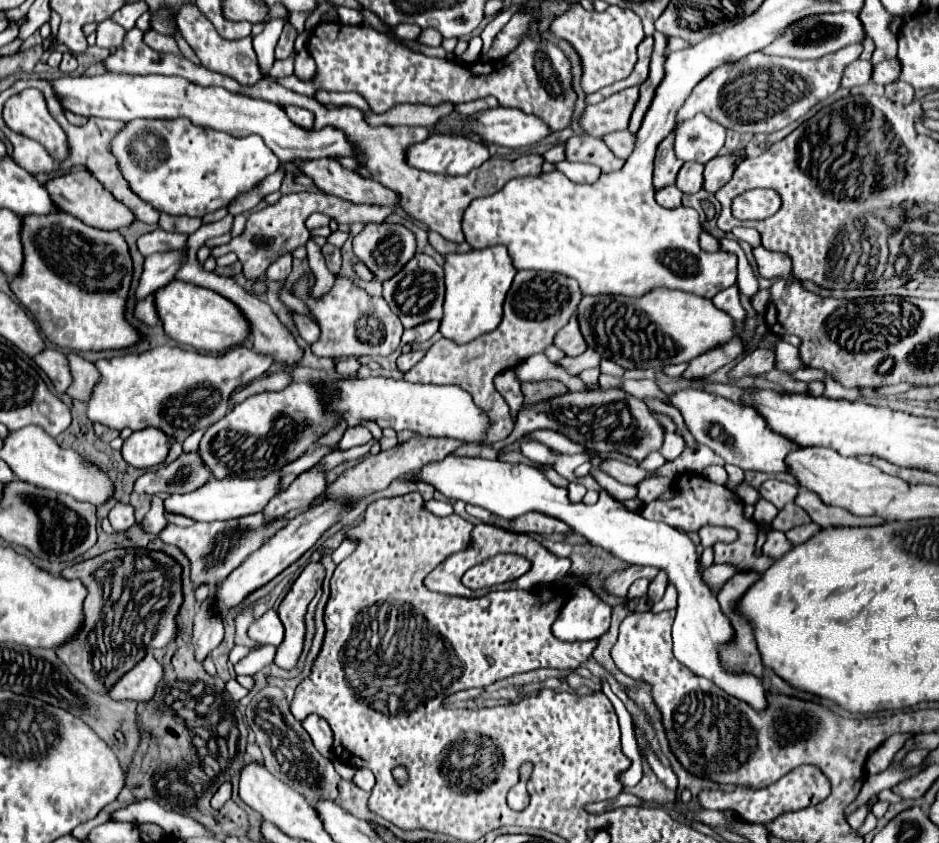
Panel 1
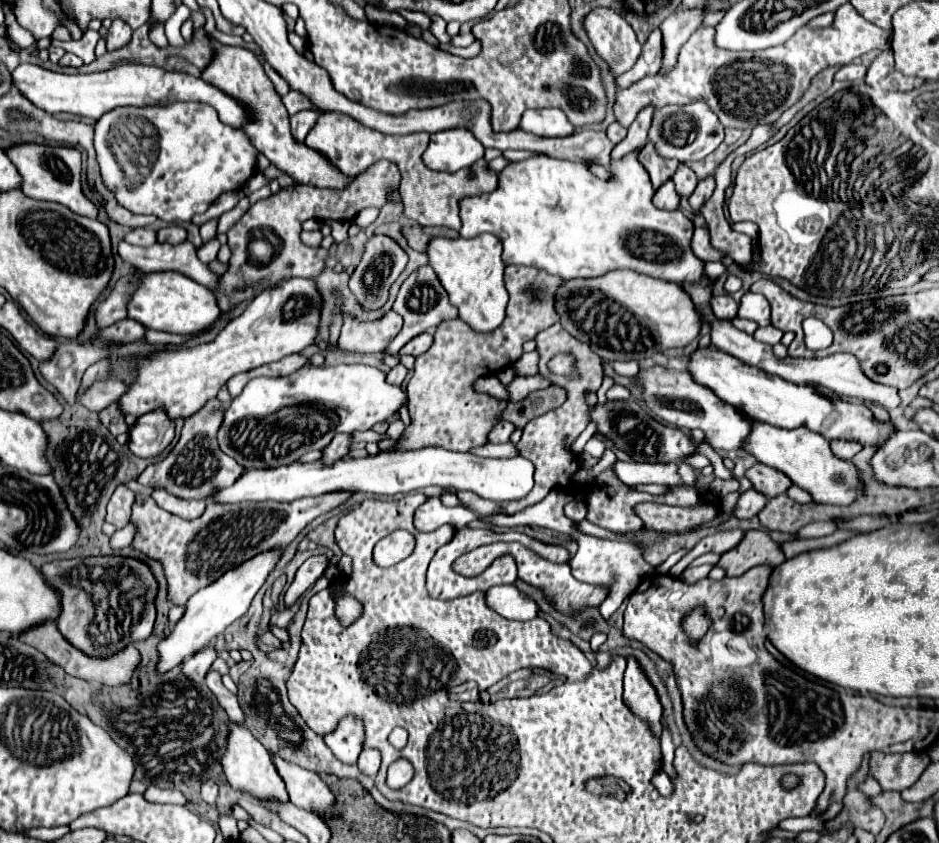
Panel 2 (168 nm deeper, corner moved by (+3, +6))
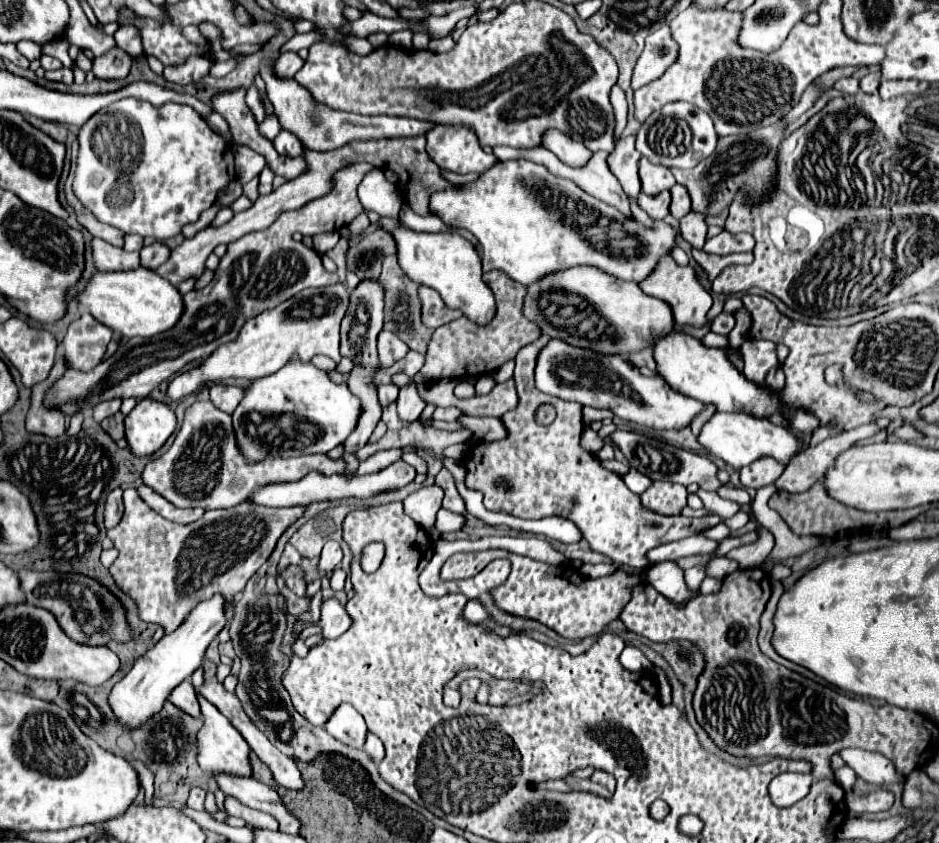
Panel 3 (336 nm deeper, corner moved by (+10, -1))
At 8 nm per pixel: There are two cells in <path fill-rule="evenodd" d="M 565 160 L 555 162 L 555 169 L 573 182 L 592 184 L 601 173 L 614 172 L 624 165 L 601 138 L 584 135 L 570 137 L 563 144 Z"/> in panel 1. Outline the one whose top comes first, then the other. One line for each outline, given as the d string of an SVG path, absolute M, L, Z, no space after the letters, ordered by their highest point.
M588 133L568 138L563 146L565 160L593 164L601 168L601 173L614 172L624 165L625 159L616 157L601 138Z
M561 160L555 162L555 169L562 174L565 174L573 182L579 184L592 184L598 180L601 174L601 168L593 164L568 162L568 160Z

